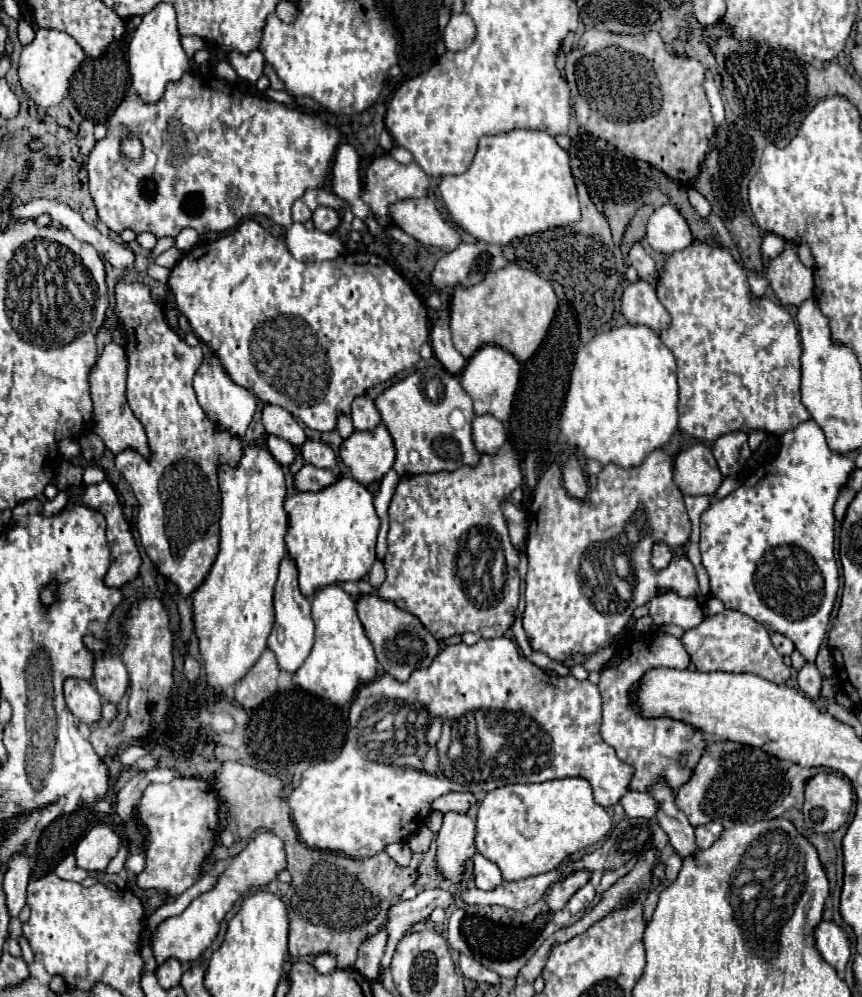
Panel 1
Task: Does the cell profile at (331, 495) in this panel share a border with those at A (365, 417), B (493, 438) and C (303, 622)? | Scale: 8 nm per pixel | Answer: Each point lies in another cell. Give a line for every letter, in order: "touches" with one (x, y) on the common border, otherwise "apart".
A: apart
B: apart
C: touches (297, 578)

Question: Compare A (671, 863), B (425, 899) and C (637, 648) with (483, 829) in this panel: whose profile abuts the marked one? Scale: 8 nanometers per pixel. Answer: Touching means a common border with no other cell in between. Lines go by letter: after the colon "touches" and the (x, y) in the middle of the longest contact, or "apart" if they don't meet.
A: apart
B: apart
C: apart

